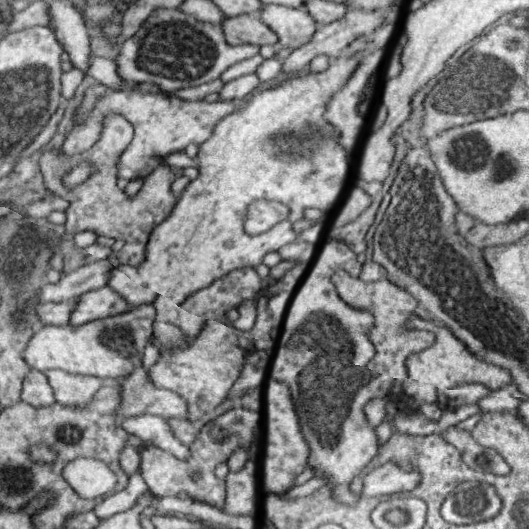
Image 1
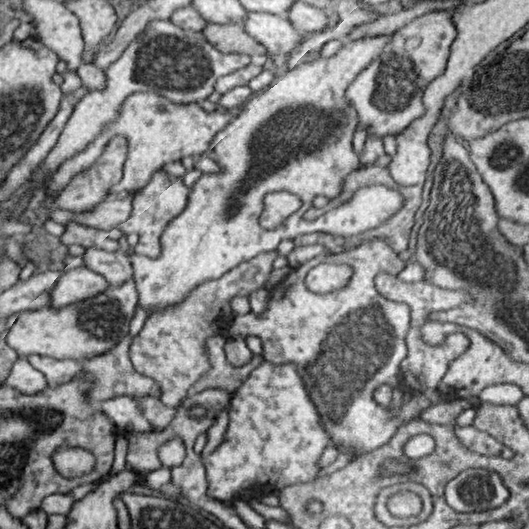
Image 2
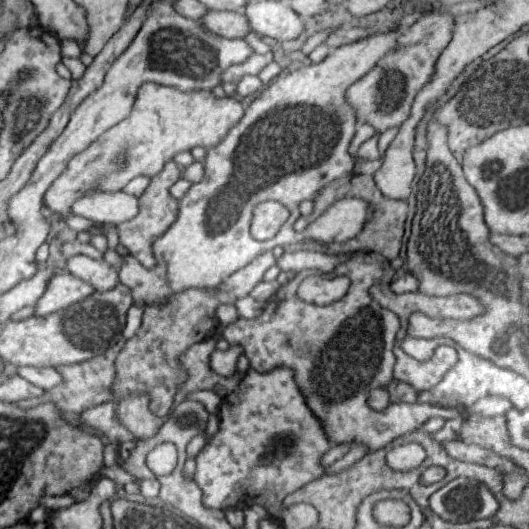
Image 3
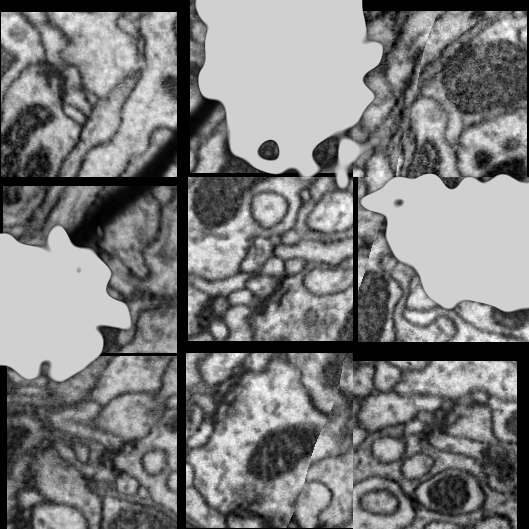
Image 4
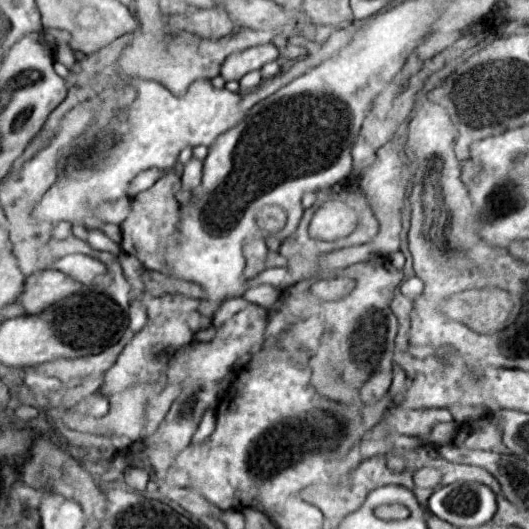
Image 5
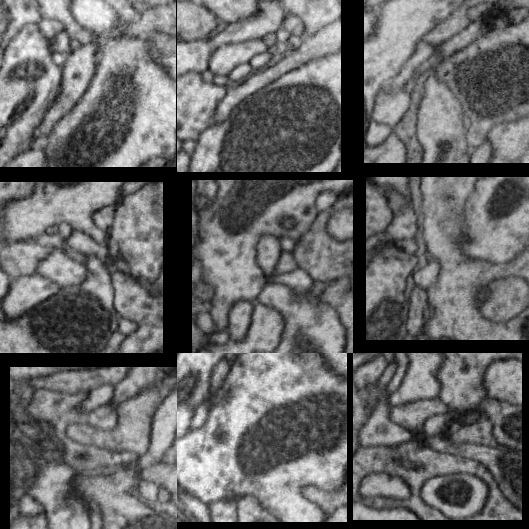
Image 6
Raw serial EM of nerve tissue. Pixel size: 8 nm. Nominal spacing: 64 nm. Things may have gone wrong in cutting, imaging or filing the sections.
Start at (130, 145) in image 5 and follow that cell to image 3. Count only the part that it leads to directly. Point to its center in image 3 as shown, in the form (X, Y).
(163, 122)

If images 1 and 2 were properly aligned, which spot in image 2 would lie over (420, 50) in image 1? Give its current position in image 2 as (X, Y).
(462, 51)

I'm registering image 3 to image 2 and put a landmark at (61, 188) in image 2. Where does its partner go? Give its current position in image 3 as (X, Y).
(71, 179)

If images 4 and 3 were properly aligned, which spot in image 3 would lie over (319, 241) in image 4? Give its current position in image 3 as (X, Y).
(319, 250)

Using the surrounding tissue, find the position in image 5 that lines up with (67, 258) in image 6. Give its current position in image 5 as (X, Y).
(80, 253)

